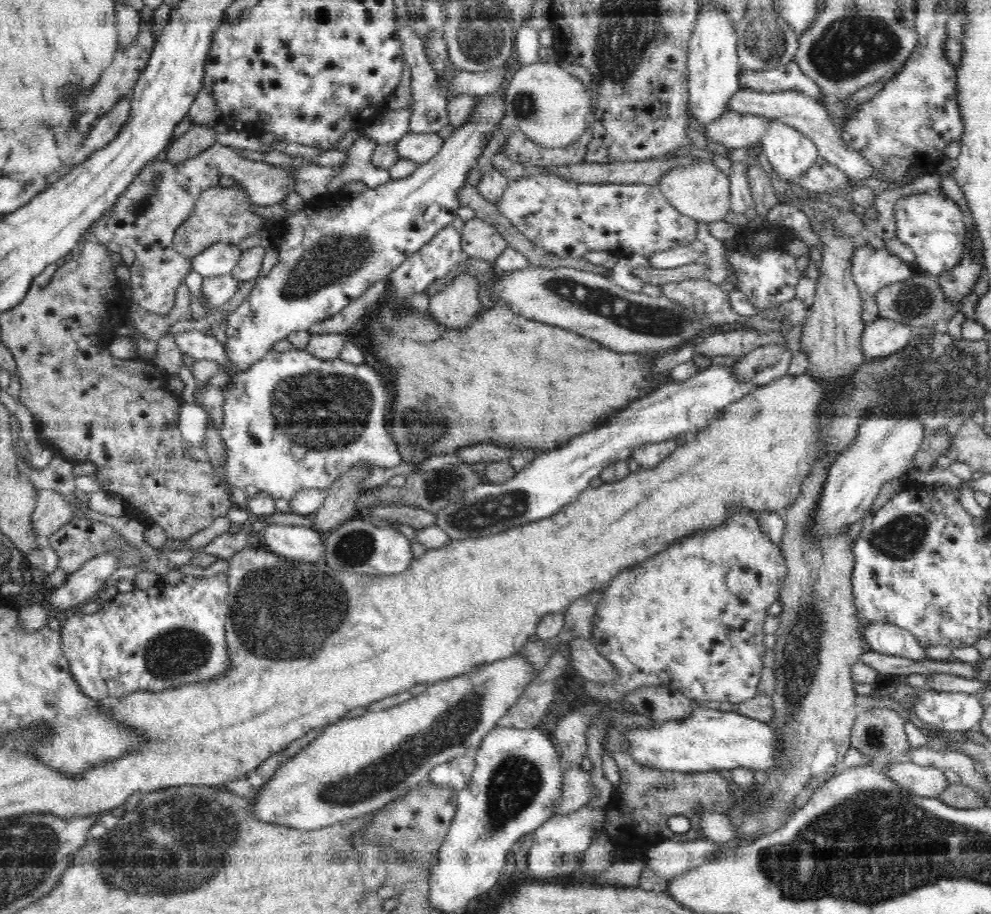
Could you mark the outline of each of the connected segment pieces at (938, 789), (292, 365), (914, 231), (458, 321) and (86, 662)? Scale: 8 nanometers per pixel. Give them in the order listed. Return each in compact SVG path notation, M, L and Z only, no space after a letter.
M908 759L891 765L884 773L902 788L928 798L938 798L950 783L944 771L932 766L919 766Z
M272 349L264 358L260 358L258 362L254 362L248 370L240 372L234 379L234 386L230 386L230 390L224 393L223 405L223 424L219 430L223 443L226 446L227 459L225 468L221 471L222 482L228 486L240 487L242 489L247 486L255 486L266 494L270 494L274 499L292 500L296 492L300 490L308 490L308 488L318 488L326 490L336 482L336 479L342 474L348 472L356 465L372 465L380 468L394 468L398 464L402 464L402 455L398 451L398 445L394 442L392 435L387 432L388 428L388 404L393 396L388 392L388 382L386 376L376 370L369 363L354 364L346 362L340 357L332 360L322 360L305 352L305 350L294 349L284 352L278 352Z
M927 192L911 194L899 198L894 208L895 235L914 251L916 255L915 263L918 264L918 268L922 268L922 270L925 270L929 275L942 276L942 274L950 272L950 270L960 262L960 258L964 256L964 248L967 242L965 237L966 231L964 227L964 217L962 217L960 207L958 207L952 199L948 198L942 192L933 195Z
M458 275L442 291L428 297L429 316L450 330L470 326L482 309L478 299L479 289L480 285L474 275Z
M227 573L209 577L185 574L183 580L174 586L160 583L148 590L119 592L97 611L68 616L60 633L64 657L72 677L80 685L82 693L91 699L105 702L107 706L114 706L120 698L136 690L160 692L194 682L212 682L224 676L230 666L225 635L228 594Z

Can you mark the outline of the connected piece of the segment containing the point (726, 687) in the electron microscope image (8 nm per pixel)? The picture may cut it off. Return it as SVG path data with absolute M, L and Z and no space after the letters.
M735 509L729 518L718 527L708 531L699 531L672 542L673 544L657 556L648 558L644 563L638 563L635 566L624 569L616 575L609 584L602 590L601 602L597 605L596 617L594 618L594 632L591 634L591 643L597 648L599 653L607 658L616 669L617 677L613 683L595 683L594 681L585 680L583 690L593 700L606 700L612 705L622 702L626 694L632 694L644 686L664 686L668 684L672 688L680 691L691 701L708 702L732 702L738 703L750 700L759 693L759 682L761 681L762 658L766 647L764 647L764 624L766 617L769 616L768 609L774 602L780 600L780 588L784 582L786 574L785 557L781 553L778 544L772 542L769 536L766 536L760 530L758 514L748 509Z

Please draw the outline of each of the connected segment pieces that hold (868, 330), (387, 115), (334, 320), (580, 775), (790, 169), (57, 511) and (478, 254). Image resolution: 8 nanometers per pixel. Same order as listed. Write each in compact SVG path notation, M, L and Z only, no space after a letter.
M878 317L864 325L861 336L863 354L868 361L889 357L907 348L914 336L915 330L910 325Z
M412 99L408 106L376 113L376 118L364 130L365 136L376 142L377 146L400 141L409 132L409 122L412 118Z
M388 280L379 281L372 284L368 290L365 290L358 298L350 302L336 314L329 316L326 320L321 320L308 328L311 335L340 333L350 330L354 324L363 323L364 313L368 308L380 302L380 298L390 290Z
M579 768L564 769L561 786L563 789L559 801L551 812L554 815L570 814L584 807L588 799L595 795L595 788L589 781L589 774Z
M768 118L764 135L761 141L764 154L776 176L784 182L802 178L819 156L810 138L779 119Z
M41 490L31 517L32 533L48 537L70 522L76 511L75 504L65 500L62 494L52 490Z
M474 217L461 228L464 256L493 262L508 247L507 240L485 220Z

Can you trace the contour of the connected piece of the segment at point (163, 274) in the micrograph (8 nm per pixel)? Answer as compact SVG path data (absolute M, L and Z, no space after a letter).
M215 143L204 152L200 152L186 162L180 162L180 166L174 166L168 162L163 154L152 160L140 170L134 182L116 200L116 204L102 214L90 226L87 236L94 236L104 247L122 255L123 262L130 270L131 300L137 302L142 308L164 316L174 306L174 296L182 282L186 281L188 272L192 269L191 259L184 257L173 249L173 240L176 229L182 224L199 199L200 193L219 184L220 176L229 176L240 183L251 197L251 201L258 206L270 206L282 203L296 197L296 168L293 171L286 170L284 165L272 165L264 161L251 161L243 158L238 150L222 144Z

